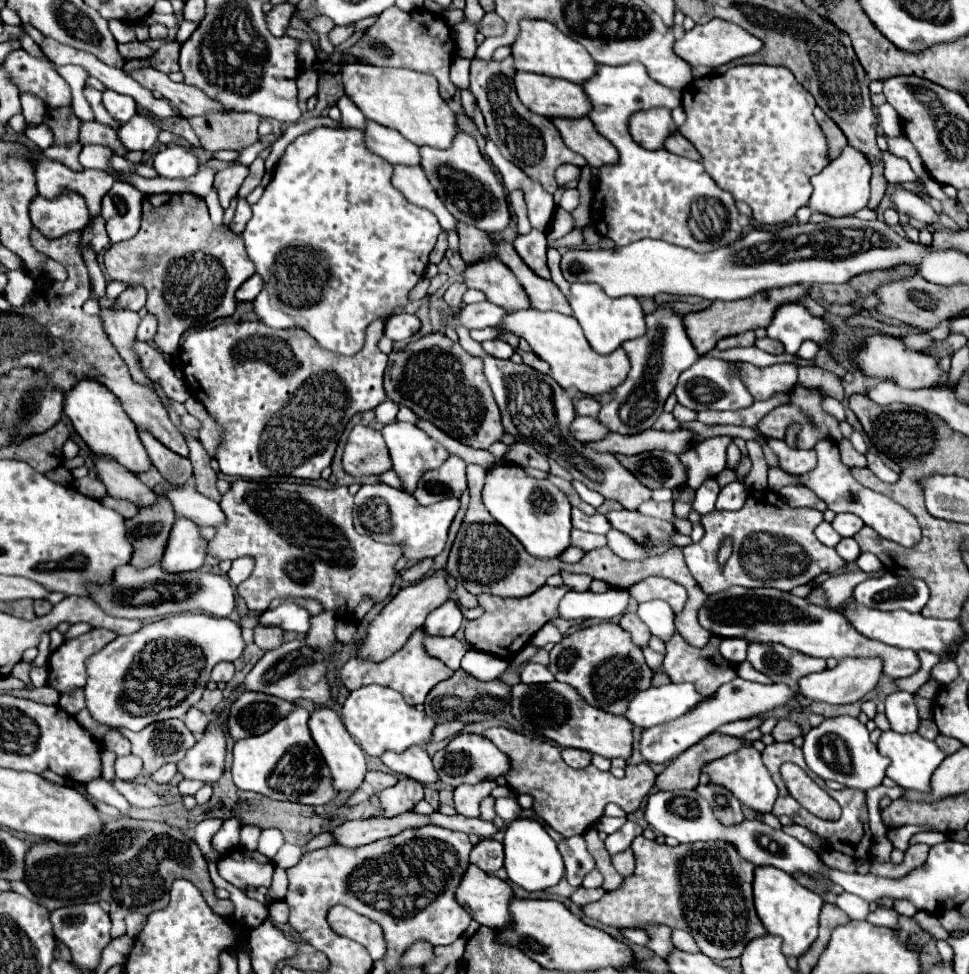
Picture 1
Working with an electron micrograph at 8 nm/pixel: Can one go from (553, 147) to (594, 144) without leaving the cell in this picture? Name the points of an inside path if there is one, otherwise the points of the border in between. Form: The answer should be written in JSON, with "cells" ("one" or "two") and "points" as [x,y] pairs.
{"cells":"two","points":[[552,119],[554,127],[562,135],[562,141],[565,143],[565,146],[583,156],[587,161],[587,165]]}

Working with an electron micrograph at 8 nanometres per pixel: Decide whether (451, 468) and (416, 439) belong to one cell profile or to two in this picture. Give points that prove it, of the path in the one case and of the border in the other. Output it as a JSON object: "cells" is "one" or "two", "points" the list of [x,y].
{"cells":"two","points":[[413,493],[415,493],[421,476],[425,472],[439,468],[450,455]]}

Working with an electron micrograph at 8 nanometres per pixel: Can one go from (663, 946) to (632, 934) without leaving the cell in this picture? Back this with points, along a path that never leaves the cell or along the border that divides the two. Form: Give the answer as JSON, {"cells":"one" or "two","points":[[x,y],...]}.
{"cells":"two","points":[[642,928],[643,930],[645,930],[645,932],[647,932],[647,936],[649,936],[649,942],[647,942],[646,946]]}

